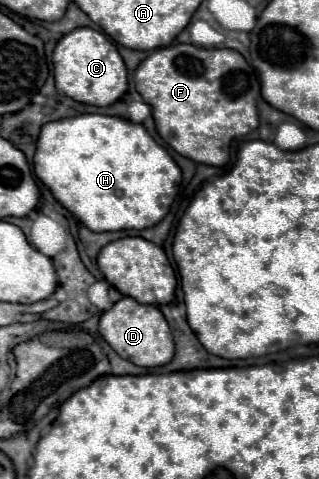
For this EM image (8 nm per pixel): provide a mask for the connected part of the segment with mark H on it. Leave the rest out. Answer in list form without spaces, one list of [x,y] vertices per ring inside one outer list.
[[[103,114],[47,122],[37,140],[33,166],[53,196],[93,232],[155,226],[169,212],[181,184],[179,166],[141,124]]]

